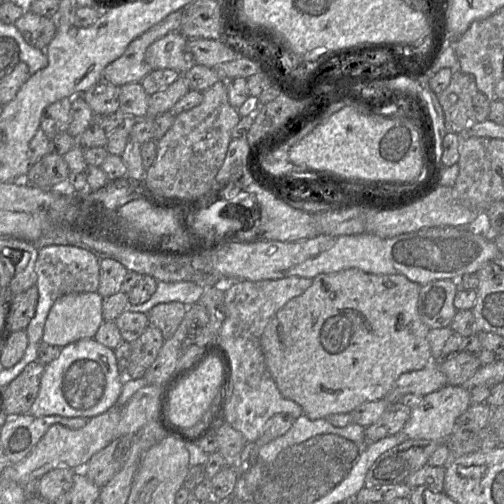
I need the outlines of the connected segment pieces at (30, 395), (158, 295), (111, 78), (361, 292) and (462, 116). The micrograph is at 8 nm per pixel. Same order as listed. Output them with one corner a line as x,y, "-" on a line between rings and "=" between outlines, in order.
38,361
31,362
13,379
2,393
2,411
8,416
29,413
40,388
40,381
45,365
=
158,282
154,294
148,301
139,305
128,305
126,311
147,313
160,303
180,302
191,306
200,301
206,288
193,282
=
177,10
133,40
126,51
103,71
103,80
116,87
141,82
152,70
145,60
147,48
172,31
179,31
183,11
=
355,268
313,278
312,284
303,294
291,299
272,317
261,336
266,366
280,393
300,405
303,414
311,420
326,419
333,414
348,414
362,403
384,399
402,374
421,370
432,361
427,338
429,329
418,313
419,291
419,284
402,275
375,275
=
454,70
446,89
438,94
446,123
446,132
465,135
466,130
488,119
489,99
477,88
472,75

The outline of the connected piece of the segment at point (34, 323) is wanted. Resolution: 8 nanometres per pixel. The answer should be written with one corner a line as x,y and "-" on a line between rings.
50,245
38,249
36,262
38,302
36,311
25,331
28,342
39,344
47,315
54,302
69,293
96,292
99,286
100,258
93,252
74,246

